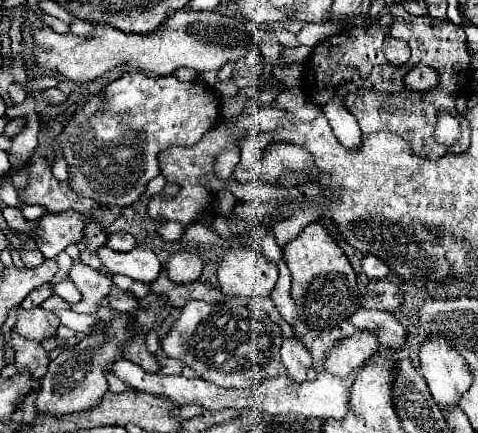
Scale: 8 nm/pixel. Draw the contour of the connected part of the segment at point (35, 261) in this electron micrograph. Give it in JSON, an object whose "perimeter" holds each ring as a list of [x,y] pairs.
{"perimeter":[[[18,234],[20,238],[23,238],[24,247],[19,251],[21,259],[24,265],[28,268],[33,268],[43,263],[43,254],[37,250],[37,244],[33,242],[33,238],[29,238],[27,234]]]}

